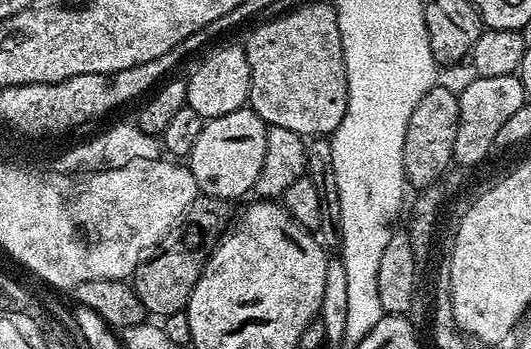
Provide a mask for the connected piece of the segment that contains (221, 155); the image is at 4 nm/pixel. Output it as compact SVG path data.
M249 106L236 110L232 114L224 114L215 120L206 120L200 130L200 138L196 138L196 146L192 146L188 157L188 167L192 170L192 178L196 178L199 193L227 202L235 202L234 200L240 199L246 191L249 193L260 174L260 166L264 164L267 127Z

